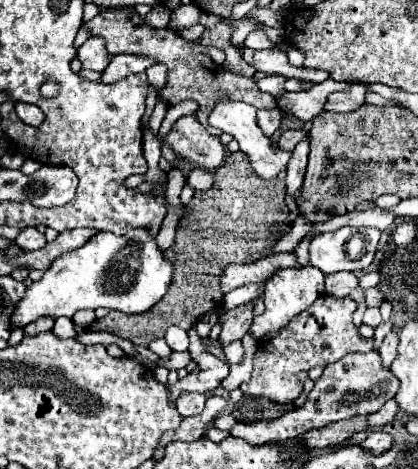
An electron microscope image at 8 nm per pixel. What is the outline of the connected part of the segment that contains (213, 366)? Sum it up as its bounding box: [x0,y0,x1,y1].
[170,330,228,402]

